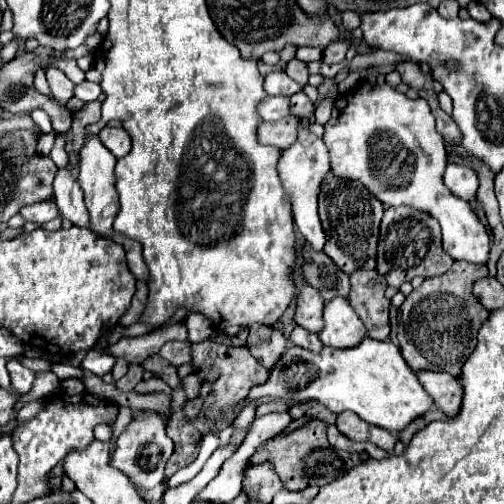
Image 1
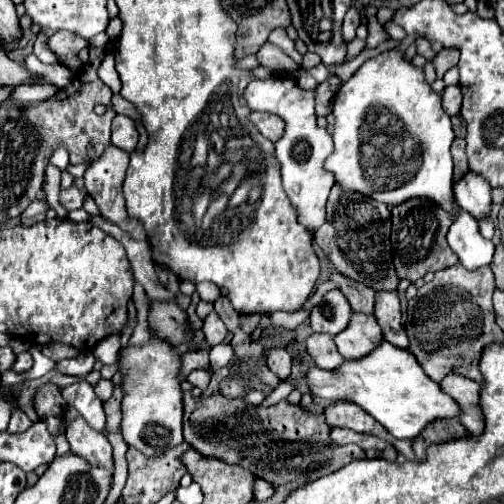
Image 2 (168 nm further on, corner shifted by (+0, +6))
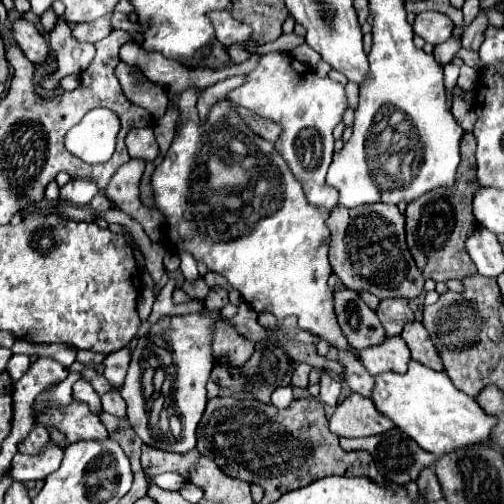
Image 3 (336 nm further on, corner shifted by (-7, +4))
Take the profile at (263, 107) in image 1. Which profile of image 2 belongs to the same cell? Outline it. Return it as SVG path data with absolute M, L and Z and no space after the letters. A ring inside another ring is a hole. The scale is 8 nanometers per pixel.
M269 77L269 79L255 79L255 81L251 81L247 85L247 89L245 89L245 99L247 99L251 111L277 113L285 121L285 135L275 143L275 155L277 155L277 161L281 165L283 189L285 189L289 201L293 203L293 207L297 209L299 223L305 225L305 229L309 229L311 233L315 233L325 223L325 201L327 201L327 195L329 195L329 191L331 191L331 187L335 183L333 173L329 173L325 169L325 161L333 153L333 139L331 139L327 129L317 125L317 115L315 115L315 109L313 109L313 105L315 105L315 91L299 89L293 79Z

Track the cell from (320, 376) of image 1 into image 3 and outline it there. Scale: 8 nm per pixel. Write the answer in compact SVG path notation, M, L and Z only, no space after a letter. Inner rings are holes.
M412 361L408 373L384 373L374 377L374 405L382 415L392 419L408 437L416 439L420 447L434 453L436 457L448 455L458 449L468 449L480 443L490 443L490 435L498 419L488 415L476 399L464 395L458 387L454 387L452 379L446 373L432 371L422 363Z

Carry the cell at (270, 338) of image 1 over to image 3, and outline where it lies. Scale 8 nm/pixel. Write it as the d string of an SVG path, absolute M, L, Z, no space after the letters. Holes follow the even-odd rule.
M300 363L292 375L292 385L294 387L308 387L308 373L310 373L310 365L308 363Z

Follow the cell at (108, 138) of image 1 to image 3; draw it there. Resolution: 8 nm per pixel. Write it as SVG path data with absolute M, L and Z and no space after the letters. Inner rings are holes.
M146 127L140 131L130 131L126 137L126 145L128 145L130 157L144 159L144 161L154 161L160 153L152 127Z

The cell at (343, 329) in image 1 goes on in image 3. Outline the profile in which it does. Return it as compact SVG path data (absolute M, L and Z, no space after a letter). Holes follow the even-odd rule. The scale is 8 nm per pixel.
M388 337L380 347L368 347L368 351L358 351L362 365L370 375L380 373L406 373L408 363L412 361L410 349L402 337Z

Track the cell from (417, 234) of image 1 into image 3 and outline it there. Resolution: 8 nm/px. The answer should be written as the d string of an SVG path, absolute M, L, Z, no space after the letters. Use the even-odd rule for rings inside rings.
M464 133L460 141L460 165L458 175L452 187L440 187L434 191L424 193L422 197L408 203L406 209L406 241L410 247L416 265L424 271L424 277L434 281L448 281L448 279L466 279L476 275L476 265L472 263L470 255L466 253L466 239L474 229L480 227L472 213L472 199L474 193L480 189L476 181L476 139L472 133Z

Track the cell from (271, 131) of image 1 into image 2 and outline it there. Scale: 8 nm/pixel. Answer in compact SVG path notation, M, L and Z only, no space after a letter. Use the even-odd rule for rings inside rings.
M251 113L251 123L259 129L259 133L267 139L271 139L273 143L279 141L283 137L285 131L285 123L281 117L271 115L271 113Z

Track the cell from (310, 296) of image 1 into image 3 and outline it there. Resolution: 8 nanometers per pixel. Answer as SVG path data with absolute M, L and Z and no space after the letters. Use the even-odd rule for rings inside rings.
M342 289L336 291L334 297L336 297L338 323L354 349L360 351L384 343L386 331L376 311L372 311L356 291Z

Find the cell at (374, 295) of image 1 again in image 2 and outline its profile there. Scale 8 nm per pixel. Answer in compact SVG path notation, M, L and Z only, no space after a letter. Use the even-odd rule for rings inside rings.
M375 291L375 319L383 331L383 339L407 349L407 335L401 325L401 305L395 291Z

